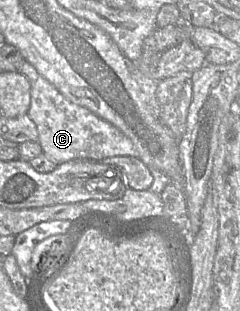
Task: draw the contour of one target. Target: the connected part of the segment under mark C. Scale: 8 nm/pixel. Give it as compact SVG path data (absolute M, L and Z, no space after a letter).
M23 62L19 72L27 77L31 86L30 106L26 114L36 125L38 142L50 160L59 165L72 160L101 161L113 156L137 157L137 151L127 136L89 109L68 100L29 62Z

